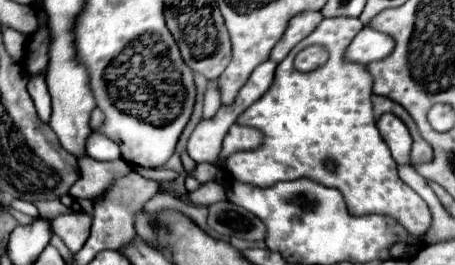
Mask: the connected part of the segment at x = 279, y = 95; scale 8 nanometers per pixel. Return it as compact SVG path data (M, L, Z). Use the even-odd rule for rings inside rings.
M344 17L342 19L324 19L316 27L314 33L310 33L304 41L300 41L290 51L290 55L278 65L270 89L236 119L238 125L256 127L258 131L262 131L262 135L264 135L262 145L256 147L254 151L240 151L240 153L236 151L234 155L230 155L226 159L224 167L232 181L248 183L254 187L272 187L274 183L294 181L294 179L302 179L302 177L306 177L314 183L320 183L324 187L328 187L328 185L336 187L342 191L350 215L356 215L356 217L370 215L370 213L386 215L386 217L396 219L410 235L418 237L418 235L424 235L430 225L428 205L424 203L424 199L420 199L416 195L416 191L412 191L406 183L402 183L402 179L398 177L398 171L396 171L396 163L388 151L388 145L382 141L382 137L374 125L376 119L374 119L372 101L370 101L372 77L368 77L366 67L344 61L346 47L350 45L350 41L356 37L356 33L362 27L364 27L364 23L360 19L344 19ZM308 45L322 45L328 51L328 61L310 73L300 73L294 69L294 57ZM326 157L336 163L334 173L330 173L324 167Z

